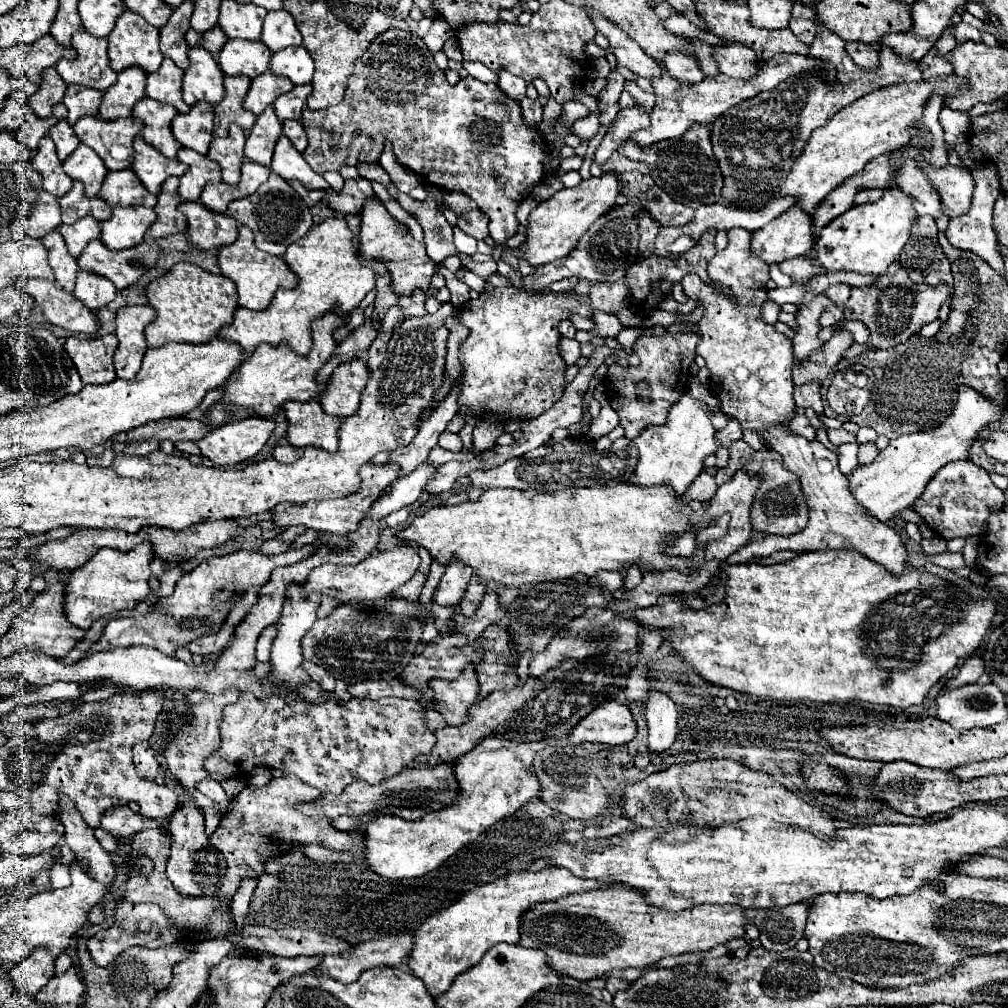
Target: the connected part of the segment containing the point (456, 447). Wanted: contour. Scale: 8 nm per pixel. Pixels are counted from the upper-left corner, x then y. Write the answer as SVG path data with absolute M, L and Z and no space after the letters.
M444 431L444 433L440 435L438 445L452 452L460 452L463 447L459 435L456 435L456 433L450 433L450 431Z

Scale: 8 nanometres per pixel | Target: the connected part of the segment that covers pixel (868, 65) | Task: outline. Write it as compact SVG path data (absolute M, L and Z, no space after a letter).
M846 43L846 53L862 69L876 69L878 67L878 51L868 43Z

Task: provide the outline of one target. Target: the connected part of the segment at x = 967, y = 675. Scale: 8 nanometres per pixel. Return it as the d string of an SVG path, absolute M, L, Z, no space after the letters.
M974 655L974 657L970 657L970 659L960 667L960 673L958 673L954 679L950 679L950 681L946 683L946 687L948 687L948 689L954 689L954 687L962 687L962 685L976 683L982 673L984 673L984 663L982 663L980 657Z

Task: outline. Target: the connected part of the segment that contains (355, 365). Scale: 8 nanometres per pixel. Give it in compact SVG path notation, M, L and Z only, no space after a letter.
M354 359L340 363L328 379L326 395L320 397L324 411L336 417L350 417L358 413L360 395L368 383L368 377L370 371L366 369L366 361Z

